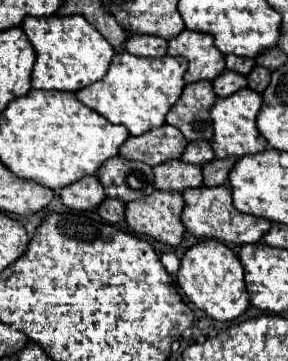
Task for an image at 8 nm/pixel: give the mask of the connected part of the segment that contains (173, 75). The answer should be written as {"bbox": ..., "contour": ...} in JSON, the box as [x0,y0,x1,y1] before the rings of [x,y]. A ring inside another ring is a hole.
{"bbox":[76,53,188,135],"contour":[[[116,53],[108,73],[100,81],[80,89],[76,97],[92,111],[106,117],[110,123],[124,125],[130,135],[142,135],[164,123],[168,109],[182,93],[182,77],[186,69],[188,61],[184,57],[136,57],[128,53]]]}

